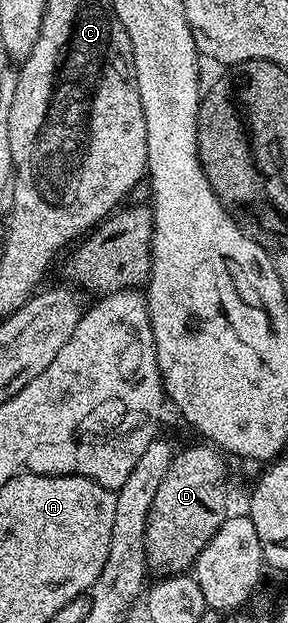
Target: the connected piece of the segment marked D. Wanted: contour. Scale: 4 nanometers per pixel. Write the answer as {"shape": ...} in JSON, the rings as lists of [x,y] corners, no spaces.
{"shape":[[[211,443],[192,445],[175,454],[172,466],[162,475],[162,483],[158,485],[158,495],[154,495],[154,503],[150,505],[150,515],[146,519],[146,551],[144,560],[147,568],[158,573],[156,575],[187,574],[202,555],[206,543],[214,539],[218,527],[230,516],[228,509],[228,465],[225,454]]]}

